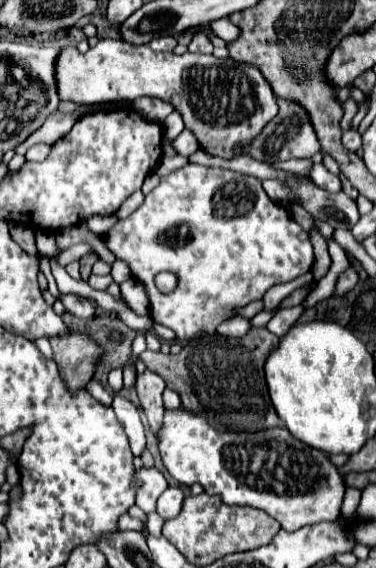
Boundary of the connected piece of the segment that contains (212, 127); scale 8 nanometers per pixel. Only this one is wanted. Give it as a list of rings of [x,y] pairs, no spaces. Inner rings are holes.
[[[102,38],[94,48],[86,54],[80,54],[76,46],[66,46],[56,62],[56,80],[60,100],[72,100],[80,104],[106,104],[116,100],[136,100],[140,96],[160,98],[174,106],[180,112],[184,126],[196,136],[200,148],[212,156],[234,158],[234,144],[250,142],[260,130],[276,116],[278,104],[268,80],[262,72],[246,62],[236,62],[232,58],[216,58],[212,54],[192,54],[184,52],[182,56],[174,52],[152,52],[152,48],[132,46],[124,40]]]

